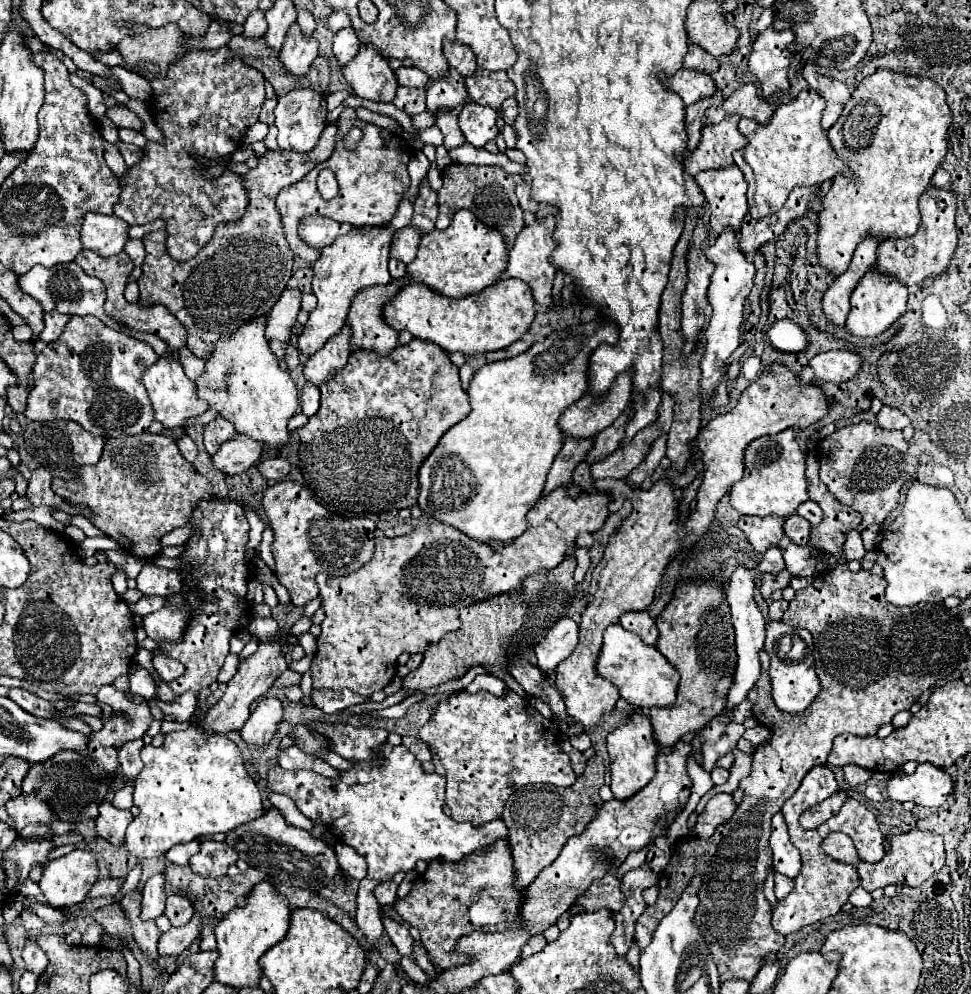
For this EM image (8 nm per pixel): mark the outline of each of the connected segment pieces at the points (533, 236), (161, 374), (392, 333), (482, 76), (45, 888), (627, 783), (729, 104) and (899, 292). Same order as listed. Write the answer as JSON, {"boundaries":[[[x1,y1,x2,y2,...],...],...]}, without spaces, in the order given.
{"boundaries":[[[547,217,545,221,535,221,531,225,525,225,525,229,521,231,521,237,517,237,511,253,509,253,509,265,505,275,513,277,513,279,521,279,525,281,531,291,533,297,539,305,543,307,551,307,551,285,553,285,553,277,555,277,555,269,549,263,551,253,555,251,555,239,553,239,553,231,555,231,555,217]],[[161,355,145,373,143,373,143,385,147,387,149,399,153,403,155,419,161,421,165,427,181,427,189,417,197,417,207,409,205,401,197,397,195,383,185,375,183,365,173,355]],[[393,281,389,285,369,287,369,289,363,289,361,293,357,293,357,297,353,299,353,303,349,307,347,319,345,319,345,323,351,327,351,349,353,351,369,351,369,353,377,353,379,357,387,357,397,347,399,333,383,321,381,309,389,301,389,297,393,293,397,293,399,287,403,287,403,281]],[[477,69,471,77,465,79,471,101,499,109,501,103,515,95,515,85,505,71,481,71]],[[75,849,45,865,39,887,53,907,81,903,97,881,97,863,87,849]],[[635,711,623,725,615,727,607,735,607,751,611,757,611,791,615,799,631,797,637,789,645,787,655,775,655,757,659,749,653,739,651,723,641,711]],[[743,85,735,93,731,93,717,109,707,109,705,123,719,123,727,115,741,115,747,119,753,119,761,125,769,123,769,117,773,115,775,105,767,103,757,95,755,85]],[[871,269,857,285,851,295,851,311,845,323,845,329,853,337,879,337,885,333,905,311,907,311,907,289,905,285,897,283,889,275,881,275]]]}

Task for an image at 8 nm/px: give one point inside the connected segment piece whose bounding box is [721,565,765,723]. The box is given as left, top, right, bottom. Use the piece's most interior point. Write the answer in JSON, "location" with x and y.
{"location":[749,624]}

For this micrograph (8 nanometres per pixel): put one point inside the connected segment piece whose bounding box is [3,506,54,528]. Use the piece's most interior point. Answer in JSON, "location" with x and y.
{"location":[41,515]}

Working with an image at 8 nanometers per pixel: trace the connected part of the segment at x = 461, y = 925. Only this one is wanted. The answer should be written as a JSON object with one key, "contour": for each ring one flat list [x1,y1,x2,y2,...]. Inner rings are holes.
{"contour":[[497,841,489,853,471,853,461,861,431,861,427,871,421,873,409,895,395,903,395,911,401,919,409,925,415,925,421,933,421,941,429,951,431,963,441,969,449,969,455,963,465,963,465,957,455,957,453,947,459,937,475,931,505,931,519,927,519,903,521,903,521,889,513,887,513,861,511,861,511,847,507,841]]}

